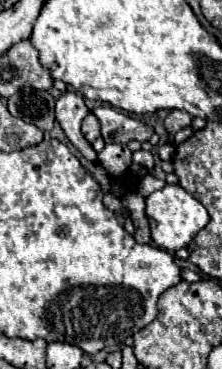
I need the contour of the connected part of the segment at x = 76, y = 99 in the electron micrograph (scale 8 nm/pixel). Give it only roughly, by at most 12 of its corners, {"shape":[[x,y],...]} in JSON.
{"shape":[[65,92],[55,118],[73,146],[89,160],[97,154],[81,132],[89,114],[83,96]]}

